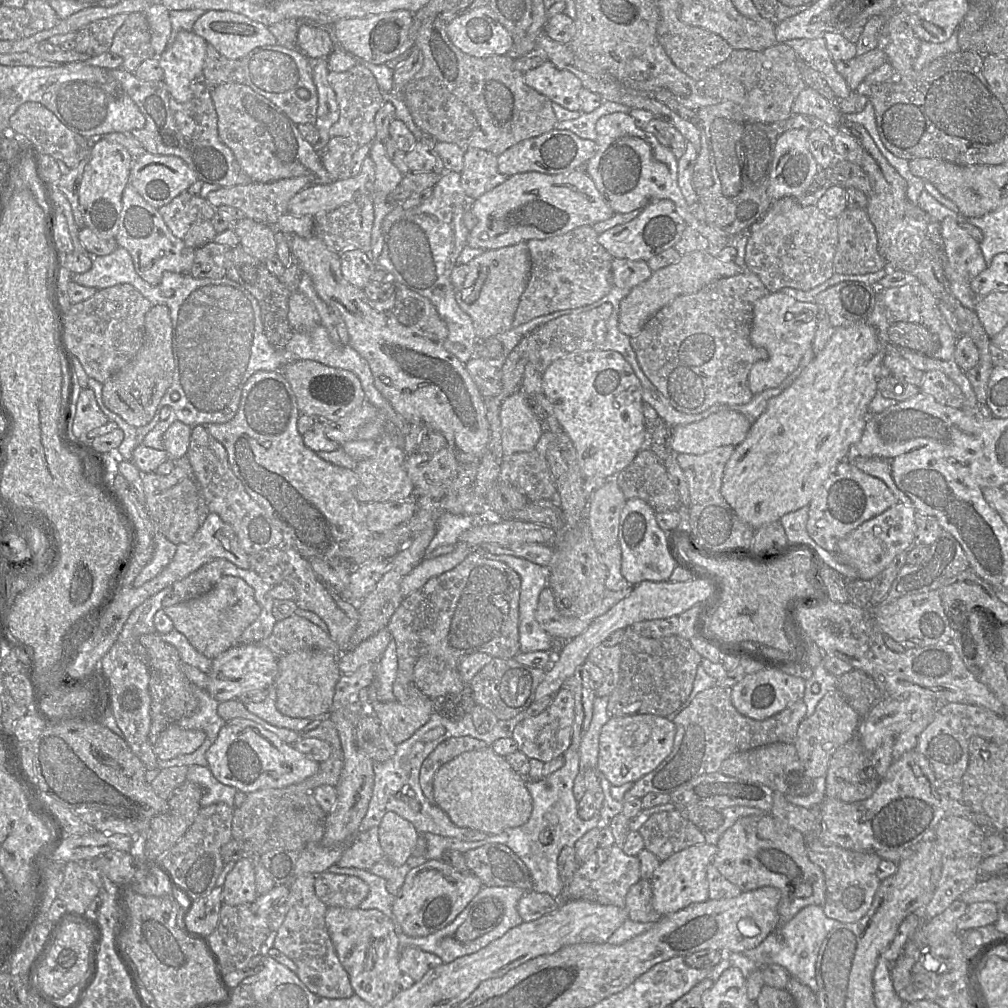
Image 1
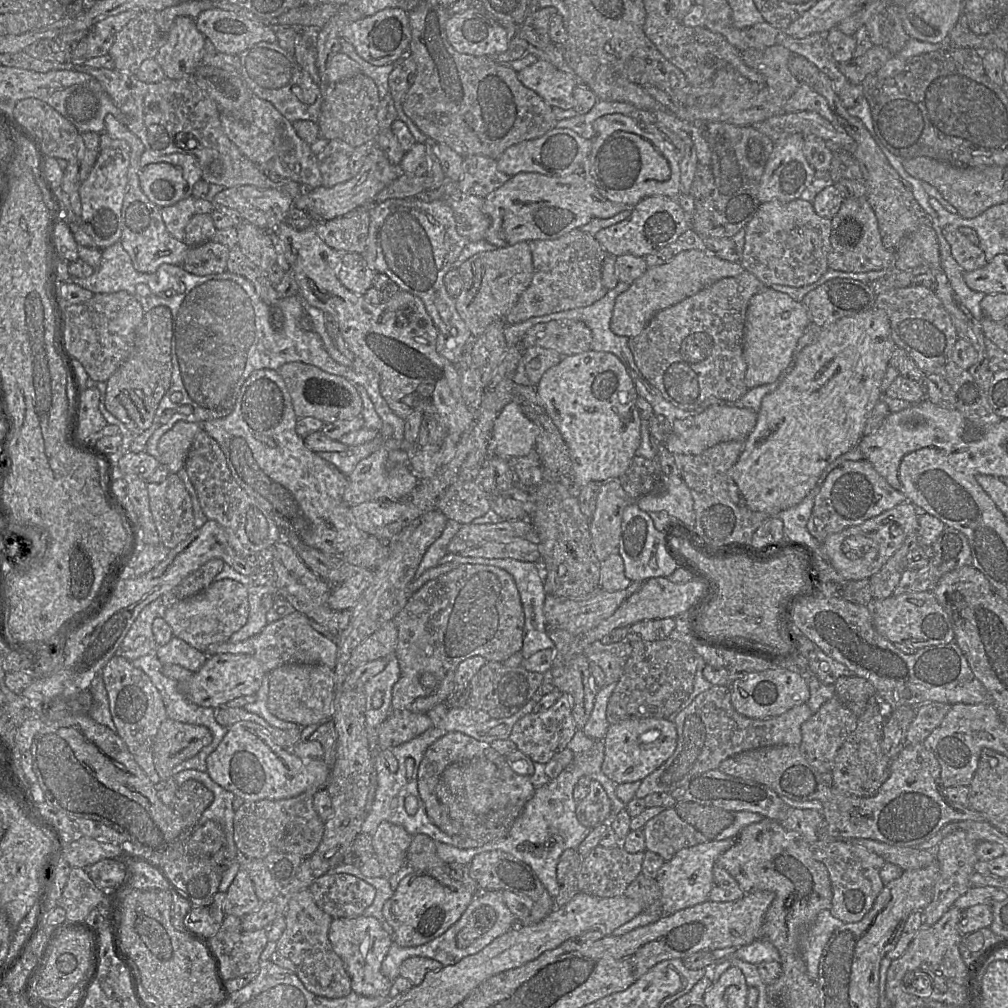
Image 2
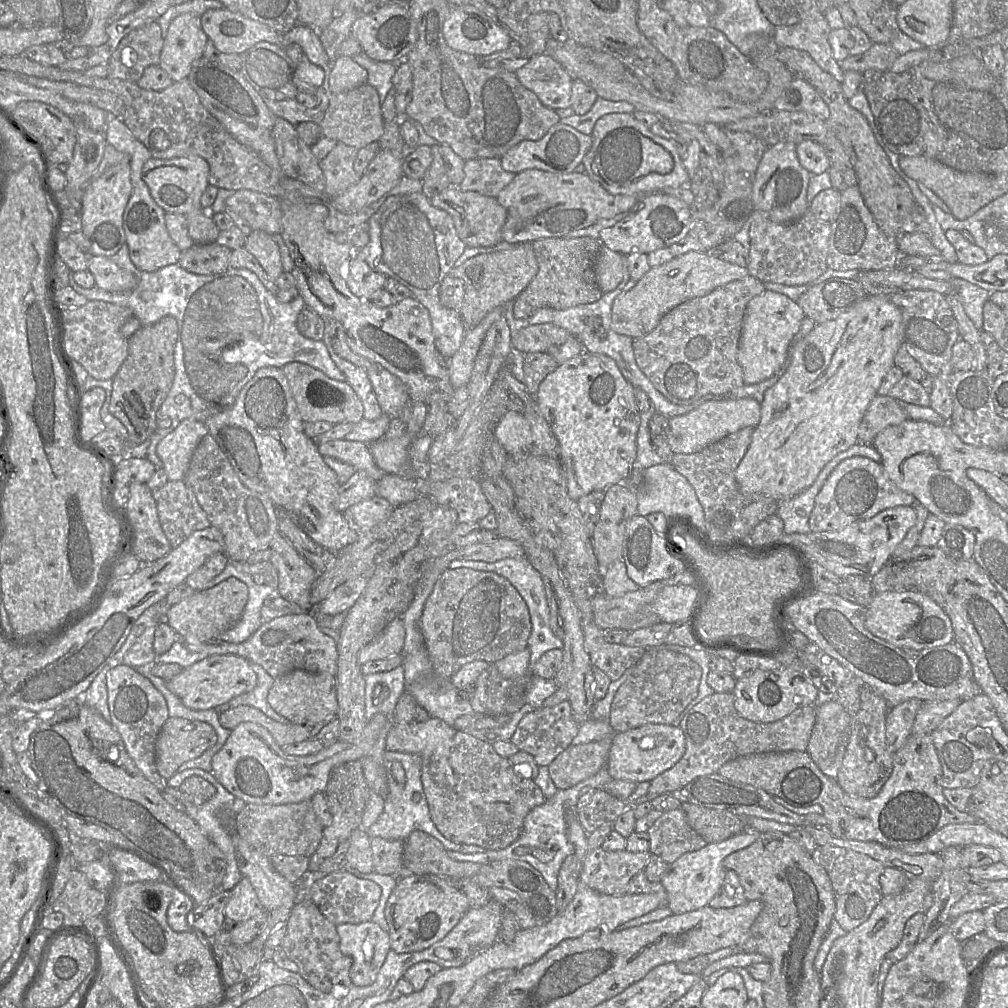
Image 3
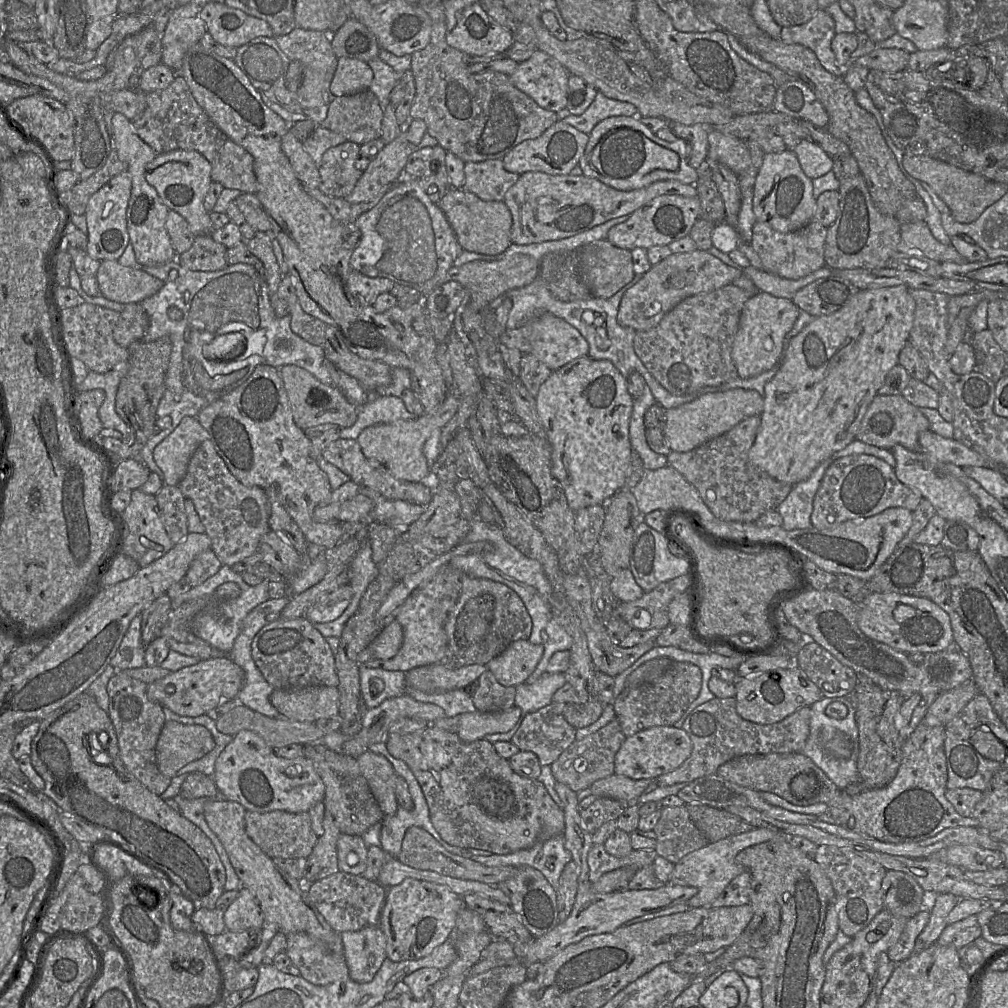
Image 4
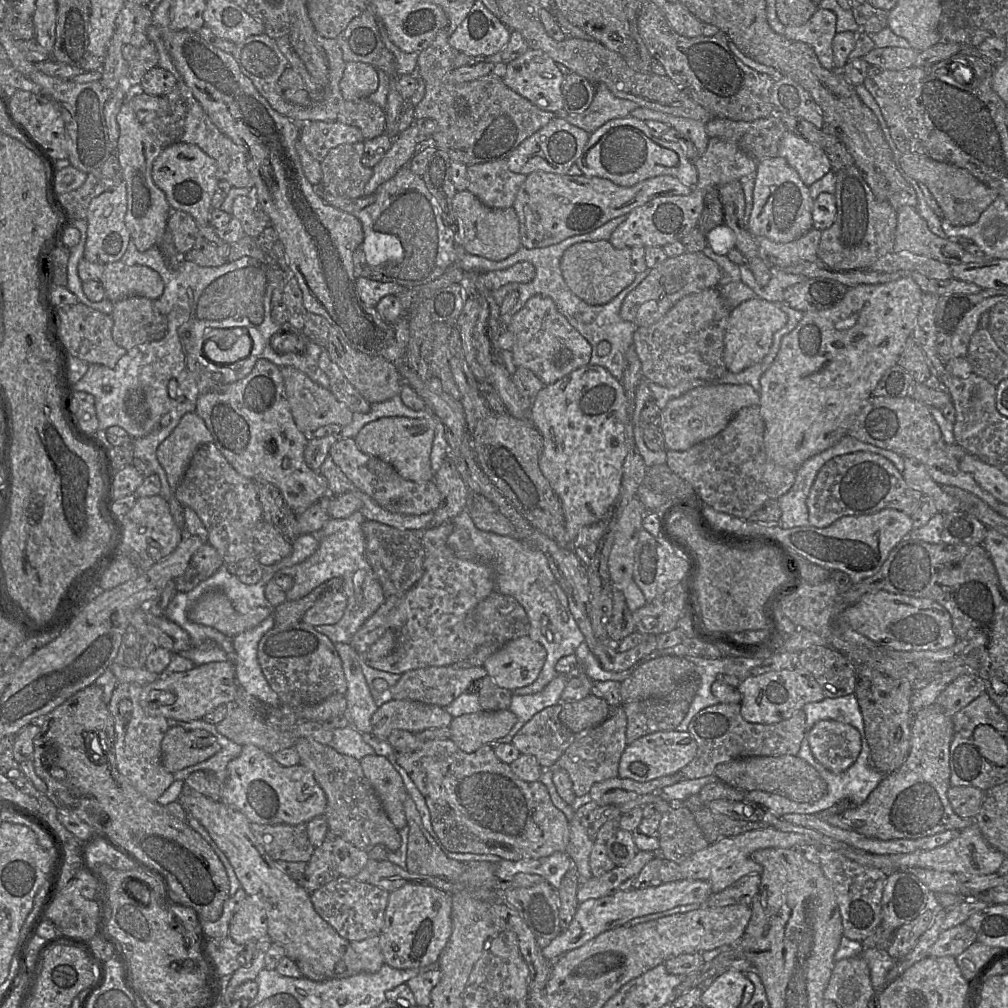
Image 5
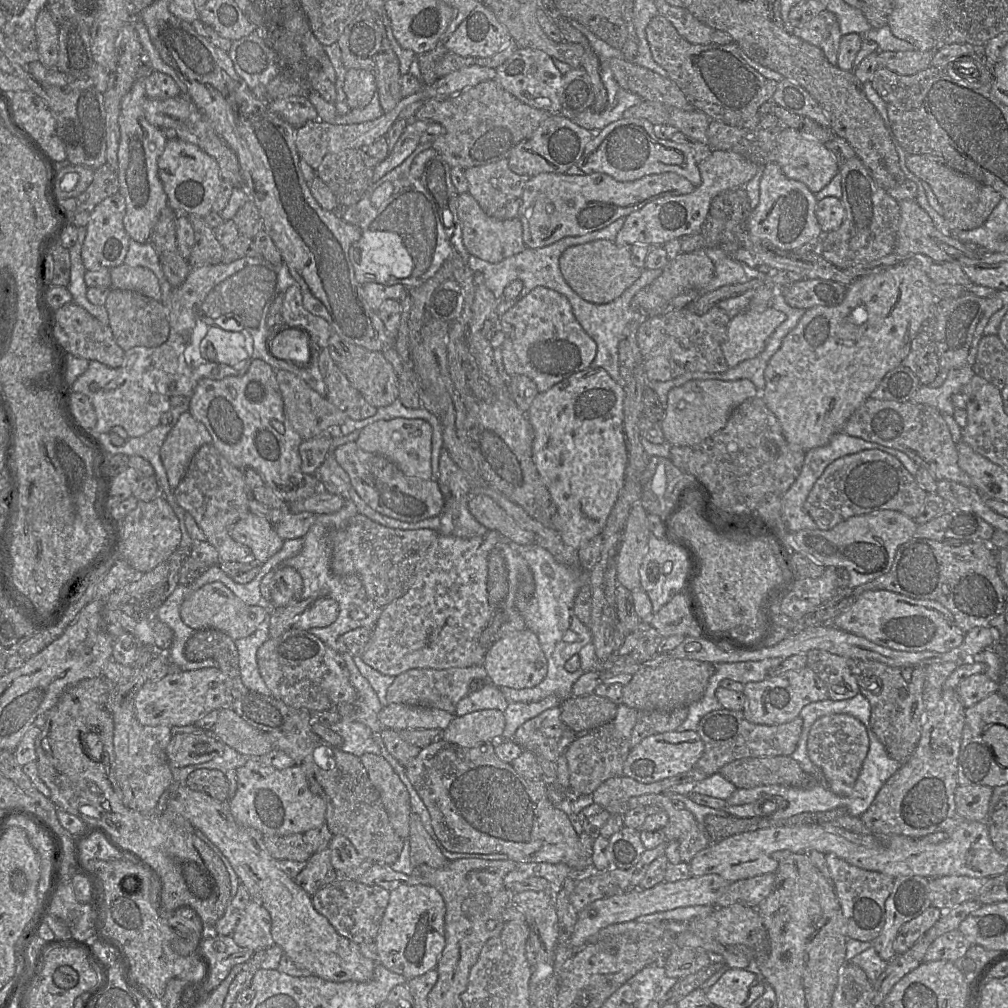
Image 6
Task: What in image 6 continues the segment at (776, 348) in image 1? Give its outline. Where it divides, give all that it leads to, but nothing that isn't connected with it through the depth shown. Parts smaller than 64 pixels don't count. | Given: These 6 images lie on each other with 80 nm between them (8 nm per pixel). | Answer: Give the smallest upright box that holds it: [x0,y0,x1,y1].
[723,307,786,368]

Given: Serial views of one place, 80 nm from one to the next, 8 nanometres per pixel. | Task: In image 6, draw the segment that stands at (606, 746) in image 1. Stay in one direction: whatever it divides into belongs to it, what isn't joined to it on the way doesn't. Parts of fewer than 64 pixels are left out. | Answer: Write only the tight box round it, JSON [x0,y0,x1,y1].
[623,730,704,783]

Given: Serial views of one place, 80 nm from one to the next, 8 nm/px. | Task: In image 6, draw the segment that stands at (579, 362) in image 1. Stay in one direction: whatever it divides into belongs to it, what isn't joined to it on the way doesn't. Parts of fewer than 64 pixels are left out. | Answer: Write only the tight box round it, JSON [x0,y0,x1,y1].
[526,367,628,550]

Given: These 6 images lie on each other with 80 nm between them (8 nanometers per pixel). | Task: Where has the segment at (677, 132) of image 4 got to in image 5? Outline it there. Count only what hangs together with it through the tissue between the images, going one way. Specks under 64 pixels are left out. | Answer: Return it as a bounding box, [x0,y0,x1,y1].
[630,107,709,156]

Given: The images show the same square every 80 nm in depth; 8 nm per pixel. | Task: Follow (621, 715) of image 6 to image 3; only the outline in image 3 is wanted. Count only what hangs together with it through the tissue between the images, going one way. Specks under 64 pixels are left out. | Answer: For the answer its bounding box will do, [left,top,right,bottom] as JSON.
[548,738,612,789]

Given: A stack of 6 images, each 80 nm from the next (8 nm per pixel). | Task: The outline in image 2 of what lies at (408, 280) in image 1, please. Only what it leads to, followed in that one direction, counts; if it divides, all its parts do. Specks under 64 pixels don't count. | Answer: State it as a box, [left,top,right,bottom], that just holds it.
[361,197,474,366]

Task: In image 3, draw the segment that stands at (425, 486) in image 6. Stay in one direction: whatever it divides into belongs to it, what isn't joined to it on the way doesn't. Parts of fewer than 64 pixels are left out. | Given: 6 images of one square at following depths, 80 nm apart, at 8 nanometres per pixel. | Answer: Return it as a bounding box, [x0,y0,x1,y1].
[317,439,385,482]

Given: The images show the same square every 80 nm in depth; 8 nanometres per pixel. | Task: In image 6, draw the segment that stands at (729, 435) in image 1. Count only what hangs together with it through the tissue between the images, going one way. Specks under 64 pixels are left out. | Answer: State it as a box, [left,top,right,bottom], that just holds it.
[661,379,759,447]

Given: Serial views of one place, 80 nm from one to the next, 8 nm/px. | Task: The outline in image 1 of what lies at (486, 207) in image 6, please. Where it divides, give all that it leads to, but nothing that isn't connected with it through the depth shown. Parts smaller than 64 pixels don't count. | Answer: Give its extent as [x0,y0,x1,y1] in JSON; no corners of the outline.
[460,148,508,200]

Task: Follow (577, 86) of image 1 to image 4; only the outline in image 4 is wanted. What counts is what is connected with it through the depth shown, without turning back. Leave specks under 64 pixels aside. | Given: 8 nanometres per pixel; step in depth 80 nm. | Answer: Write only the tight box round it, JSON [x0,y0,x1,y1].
[509,50,569,112]

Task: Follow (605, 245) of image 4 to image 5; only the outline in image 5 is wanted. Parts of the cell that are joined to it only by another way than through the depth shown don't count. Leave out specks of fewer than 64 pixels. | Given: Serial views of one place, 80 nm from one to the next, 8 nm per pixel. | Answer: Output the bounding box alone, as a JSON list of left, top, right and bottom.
[560,241,635,305]

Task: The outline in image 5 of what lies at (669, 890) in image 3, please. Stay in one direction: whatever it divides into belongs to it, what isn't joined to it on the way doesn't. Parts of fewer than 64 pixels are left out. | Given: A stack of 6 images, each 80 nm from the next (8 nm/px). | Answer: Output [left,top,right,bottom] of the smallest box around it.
[679,827,810,893]

